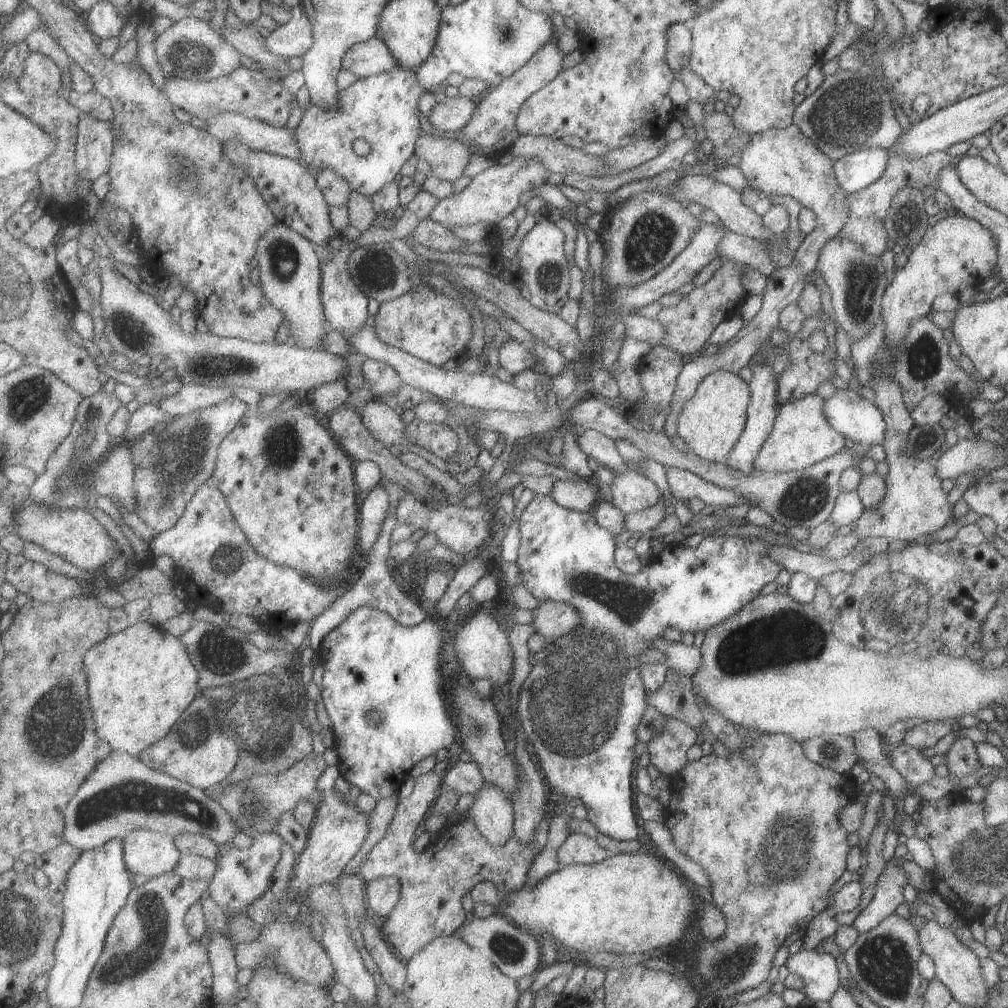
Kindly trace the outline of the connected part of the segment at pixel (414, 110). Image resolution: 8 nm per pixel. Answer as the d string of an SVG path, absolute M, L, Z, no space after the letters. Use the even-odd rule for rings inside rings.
M399 65L379 76L359 77L353 86L340 90L337 109L325 110L311 102L307 110L301 109L300 121L294 128L297 142L301 146L299 160L314 174L321 174L325 168L335 170L335 174L341 174L349 182L352 190L357 190L371 199L383 186L393 183L401 168L416 154L416 144L419 136L423 134L419 122L421 112L417 104L425 92L427 90L421 86L416 70L406 70ZM357 139L362 139L370 145L371 150L367 156L357 156L357 152L353 150L353 142Z

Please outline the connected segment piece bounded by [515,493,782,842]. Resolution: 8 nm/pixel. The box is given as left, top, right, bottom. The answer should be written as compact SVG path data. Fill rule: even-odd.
M533 494L533 498L527 506L525 506L522 516L519 519L520 522L520 549L518 550L518 559L515 563L523 573L523 582L527 592L533 596L534 599L539 602L556 601L559 603L571 604L575 610L577 610L577 616L579 620L583 620L586 623L581 623L573 632L567 632L559 638L549 638L543 644L543 648L537 650L534 654L531 654L531 670L527 674L523 684L520 687L520 696L518 698L517 712L522 726L525 726L525 736L527 740L531 742L531 753L536 757L536 763L542 771L543 780L545 781L546 789L548 791L557 792L557 794L563 794L567 796L567 799L579 798L582 805L587 812L586 820L593 824L593 827L599 832L599 834L608 836L609 838L620 841L635 840L637 836L637 824L635 824L635 814L633 814L633 802L631 802L631 770L633 770L633 758L634 747L636 744L635 738L635 726L639 724L641 720L641 714L646 708L646 702L644 701L644 687L639 678L639 666L640 662L637 660L639 654L643 650L647 650L647 646L659 638L665 628L671 628L678 630L680 634L682 632L699 632L699 630L705 631L715 624L719 624L723 620L732 616L741 608L745 606L747 602L754 600L759 594L759 590L763 588L768 582L772 582L774 578L782 570L779 564L773 564L773 560L769 560L769 554L767 554L767 546L761 538L757 536L727 536L723 534L707 535L706 537L695 546L695 548L689 548L689 546L683 546L683 543L677 543L674 545L664 545L660 552L651 555L647 566L643 566L639 572L633 575L623 574L617 569L614 564L614 554L617 546L614 542L614 537L605 528L602 528L595 518L587 512L577 512L575 510L569 510L557 505L555 501L549 495L543 496L541 494Z

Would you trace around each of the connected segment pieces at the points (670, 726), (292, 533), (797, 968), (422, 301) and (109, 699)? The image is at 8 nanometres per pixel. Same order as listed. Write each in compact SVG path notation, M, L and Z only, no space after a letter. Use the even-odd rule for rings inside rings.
M664 715L663 718L665 724L646 743L646 750L653 768L656 768L661 775L672 776L688 764L686 752L695 743L697 736L695 730L683 720Z
M289 402L279 407L273 408L273 410L261 410L256 405L251 404L247 414L241 418L237 427L223 440L220 451L218 452L218 462L215 474L212 476L216 482L217 487L225 494L225 498L231 506L234 517L244 530L245 534L249 538L249 541L261 556L277 562L277 564L283 564L283 566L289 566L289 568L295 568L299 570L304 576L313 578L317 582L329 583L337 581L341 572L345 572L349 568L349 562L353 555L360 554L359 546L359 532L360 532L360 509L357 498L357 483L356 461L343 449L343 446L339 444L339 440L332 434L331 428L326 424L323 417L313 412L306 404L298 402Z
M800 949L787 957L784 966L801 978L804 996L813 1002L828 1002L840 986L835 958L828 953Z
M431 285L381 304L376 314L376 332L383 344L389 344L434 366L441 367L453 358L466 355L467 343L473 338L473 314L455 298L447 298Z
M144 621L122 632L111 634L105 642L93 646L93 650L89 650L89 654L85 656L85 670L87 670L87 676L89 676L93 714L95 714L95 718L99 718L97 720L97 732L99 732L101 739L112 745L114 751L124 751L133 757L140 756L147 748L169 736L169 732L173 730L175 724L181 719L181 716L184 716L187 708L191 706L191 702L197 699L197 692L201 690L199 684L197 684L201 680L201 674L199 674L196 664L193 664L193 660L189 658L189 650L185 646L185 642L181 642L181 638L169 634L169 632L162 630L159 625L151 621Z

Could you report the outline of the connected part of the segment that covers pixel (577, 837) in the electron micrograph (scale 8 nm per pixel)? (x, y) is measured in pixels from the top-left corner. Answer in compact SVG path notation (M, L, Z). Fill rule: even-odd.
M568 834L564 844L559 846L556 853L561 867L573 864L597 864L613 855L601 848L595 839L588 838L583 834Z

